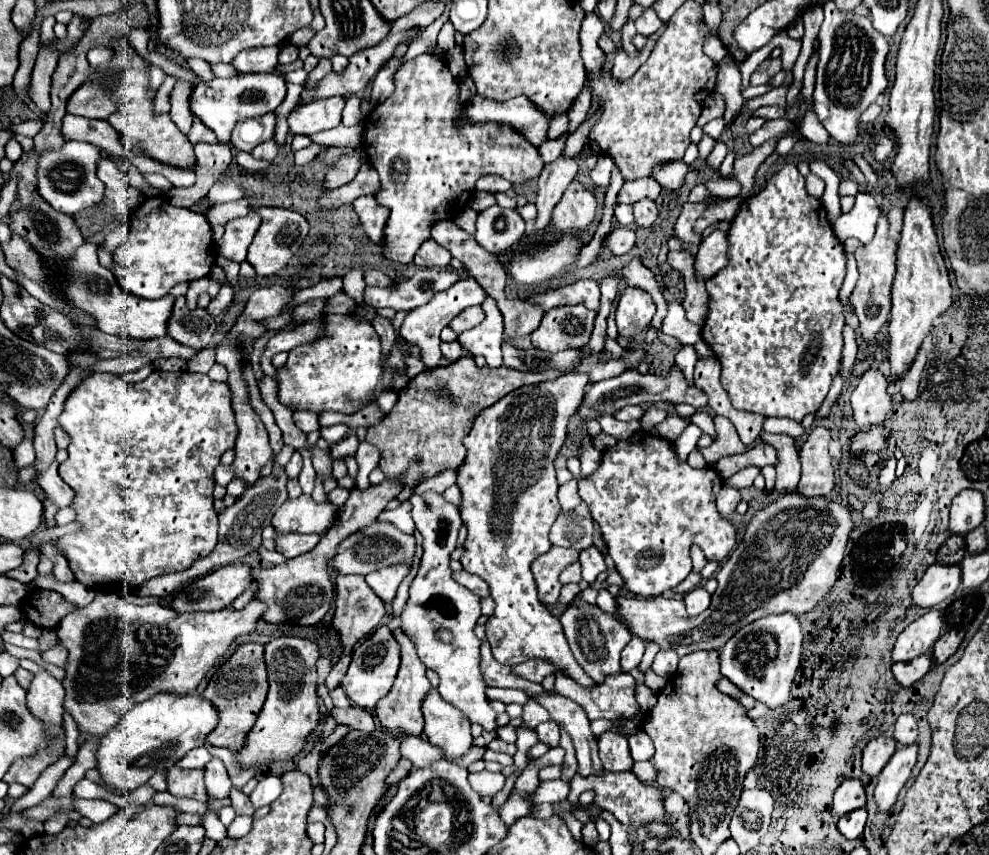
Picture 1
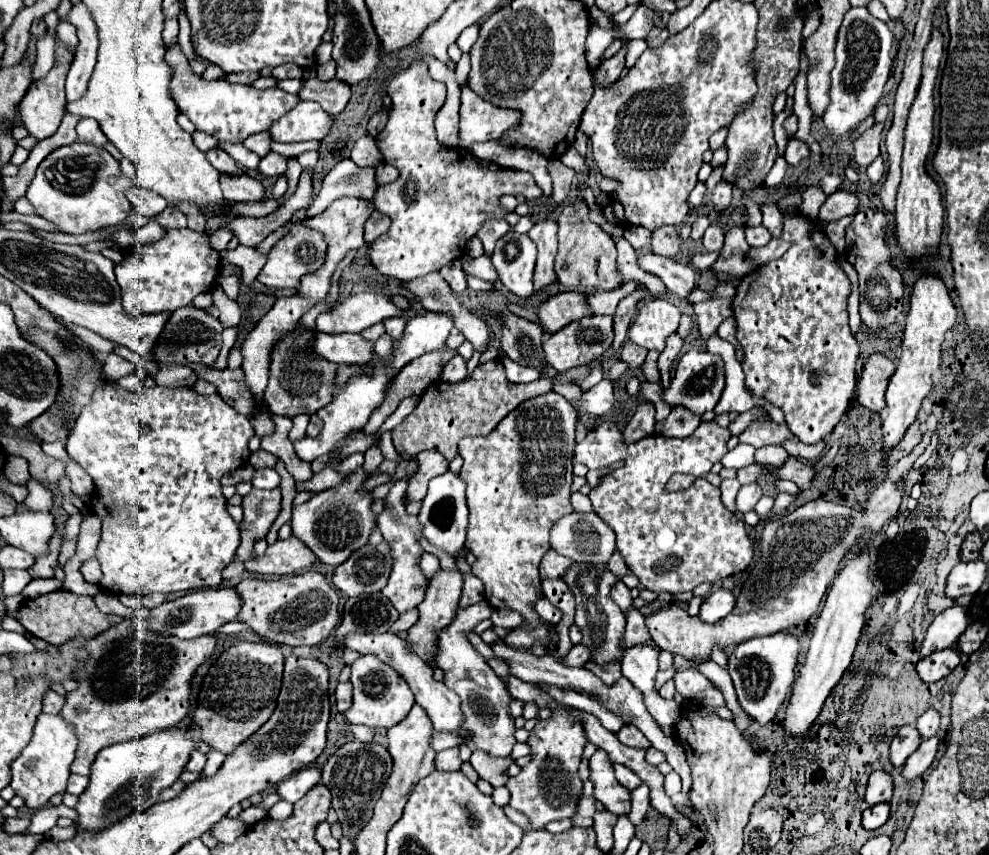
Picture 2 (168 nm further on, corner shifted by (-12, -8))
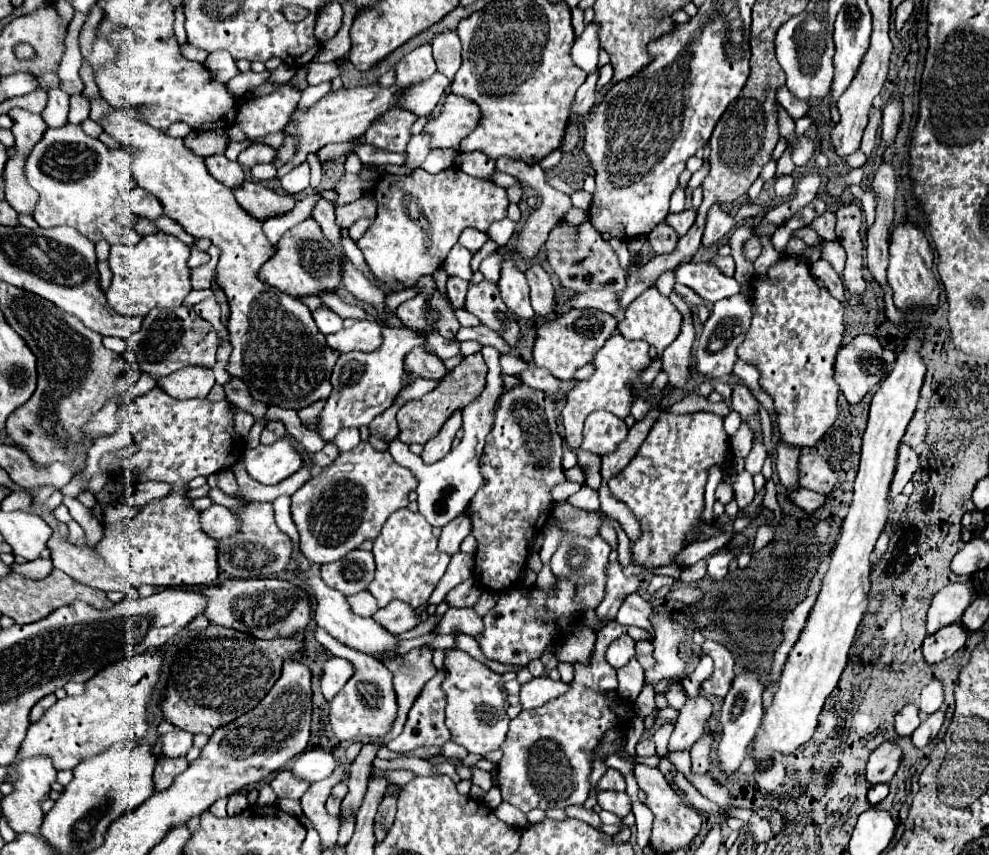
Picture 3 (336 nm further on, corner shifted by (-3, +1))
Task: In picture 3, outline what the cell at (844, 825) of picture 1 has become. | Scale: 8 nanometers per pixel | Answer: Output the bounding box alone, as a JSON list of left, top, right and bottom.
[868,785,888,807]

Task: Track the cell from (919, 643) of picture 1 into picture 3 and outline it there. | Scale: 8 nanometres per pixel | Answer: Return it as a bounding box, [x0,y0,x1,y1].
[926,583,972,635]

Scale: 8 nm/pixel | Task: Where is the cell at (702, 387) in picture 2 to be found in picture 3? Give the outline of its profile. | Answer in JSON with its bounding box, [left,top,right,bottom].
[694,293,752,379]

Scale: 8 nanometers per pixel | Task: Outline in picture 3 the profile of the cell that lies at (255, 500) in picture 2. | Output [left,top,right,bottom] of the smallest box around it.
[218,469,238,495]

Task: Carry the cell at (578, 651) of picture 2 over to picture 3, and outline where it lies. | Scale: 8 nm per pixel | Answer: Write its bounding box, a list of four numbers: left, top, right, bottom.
[596,563,638,619]

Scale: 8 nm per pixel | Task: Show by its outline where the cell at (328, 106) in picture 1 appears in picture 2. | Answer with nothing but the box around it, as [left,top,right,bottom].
[267,100,335,142]

